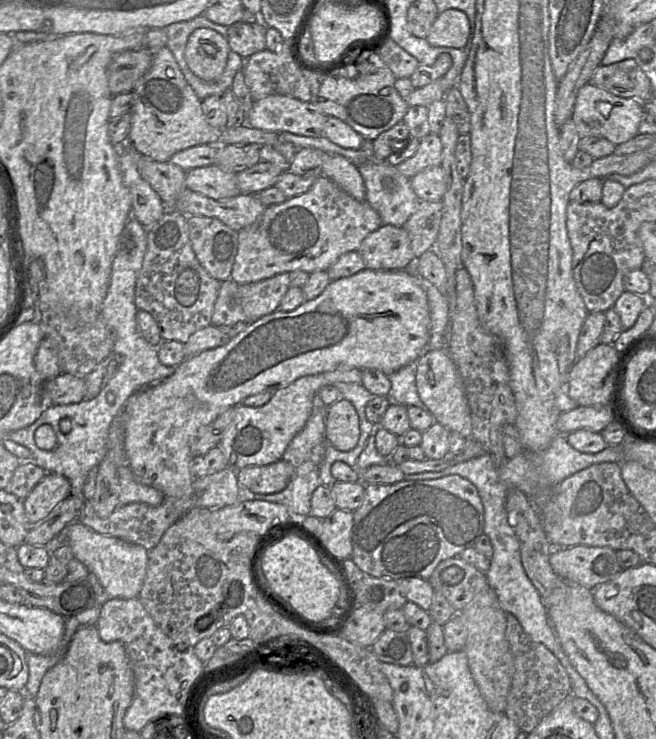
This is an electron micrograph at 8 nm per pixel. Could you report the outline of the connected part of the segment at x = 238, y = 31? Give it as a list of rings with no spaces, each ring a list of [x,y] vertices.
[[[263,21],[255,23],[236,22],[228,27],[227,41],[232,51],[243,59],[266,49],[266,30]]]

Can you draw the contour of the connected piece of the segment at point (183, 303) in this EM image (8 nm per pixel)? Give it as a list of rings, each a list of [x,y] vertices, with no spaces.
[[[167,210],[155,223],[146,226],[147,247],[135,286],[134,303],[156,321],[163,341],[179,341],[185,344],[196,331],[211,324],[214,305],[221,281],[211,277],[200,265],[192,249],[186,215],[177,210]]]

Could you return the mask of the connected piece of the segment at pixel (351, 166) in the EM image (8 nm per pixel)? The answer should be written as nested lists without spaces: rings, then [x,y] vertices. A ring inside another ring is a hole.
[[[326,153],[322,176],[332,180],[354,199],[365,201],[365,185],[358,167],[344,156]]]

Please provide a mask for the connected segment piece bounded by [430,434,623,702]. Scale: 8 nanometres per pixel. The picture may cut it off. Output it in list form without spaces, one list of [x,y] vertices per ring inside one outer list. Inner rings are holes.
[[[558,434],[550,443],[549,447],[540,452],[523,451],[521,454],[515,456],[512,459],[506,460],[505,463],[496,465],[493,458],[489,454],[483,454],[481,456],[472,458],[467,461],[460,462],[453,466],[450,466],[441,471],[430,472],[432,474],[438,473],[438,478],[448,475],[459,475],[475,485],[478,490],[484,507],[484,531],[491,541],[493,547],[493,555],[490,558],[490,567],[486,572],[489,586],[495,591],[498,601],[502,609],[506,613],[514,615],[524,631],[536,642],[540,642],[545,645],[553,655],[560,661],[562,666],[566,669],[570,680],[571,680],[571,696],[585,698],[590,702],[590,696],[593,693],[590,691],[585,680],[572,666],[568,656],[561,647],[561,644],[554,632],[552,624],[549,620],[547,610],[544,604],[543,598],[527,576],[522,561],[521,561],[521,550],[520,542],[515,533],[514,528],[509,524],[508,514],[505,508],[506,495],[509,489],[518,488],[524,492],[532,502],[539,494],[546,492],[548,489],[553,489],[565,478],[576,474],[577,472],[588,468],[594,464],[604,462],[616,462],[621,463],[623,461],[623,445],[608,445],[604,450],[598,453],[584,453],[574,449],[567,441],[566,435]]]

